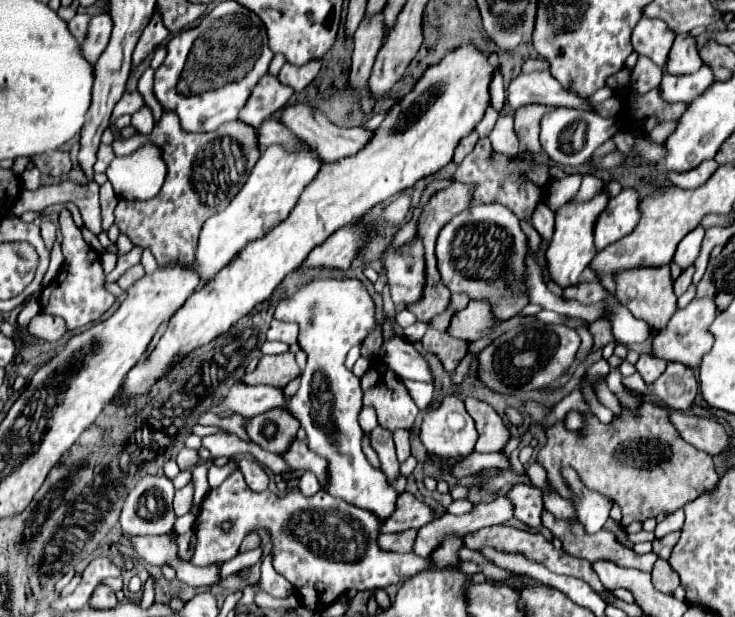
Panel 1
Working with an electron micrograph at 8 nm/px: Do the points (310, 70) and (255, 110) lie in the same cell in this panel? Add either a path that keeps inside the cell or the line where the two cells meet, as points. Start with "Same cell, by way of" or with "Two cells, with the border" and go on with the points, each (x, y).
Two cells, with the border (277, 76), (278, 79), (281, 79), (281, 82), (283, 84), (293, 87), (296, 93)

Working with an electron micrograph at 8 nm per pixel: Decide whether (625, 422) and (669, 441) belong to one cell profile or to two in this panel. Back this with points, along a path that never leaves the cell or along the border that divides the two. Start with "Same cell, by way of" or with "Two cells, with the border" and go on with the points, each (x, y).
Same cell, by way of (643, 447)

